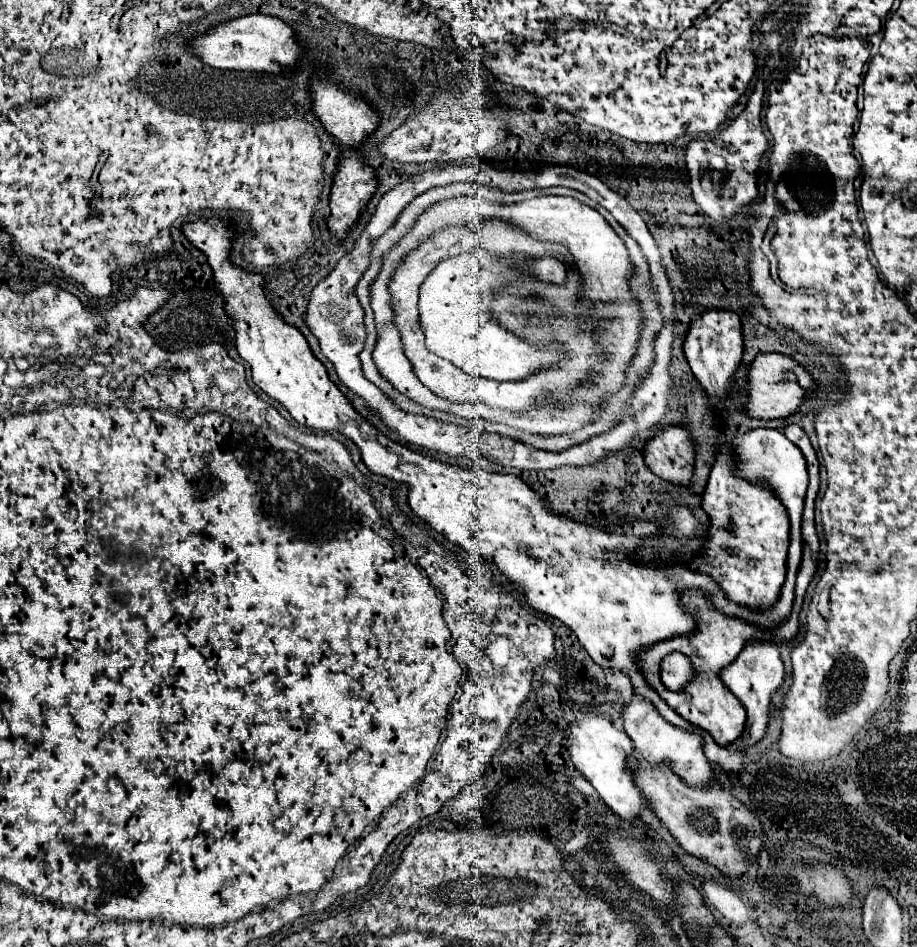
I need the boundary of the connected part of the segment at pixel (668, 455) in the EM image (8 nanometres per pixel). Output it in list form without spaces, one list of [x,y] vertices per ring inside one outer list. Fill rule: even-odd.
[[[673,424],[647,440],[643,460],[655,476],[671,484],[689,486],[695,464],[693,438],[683,426]]]

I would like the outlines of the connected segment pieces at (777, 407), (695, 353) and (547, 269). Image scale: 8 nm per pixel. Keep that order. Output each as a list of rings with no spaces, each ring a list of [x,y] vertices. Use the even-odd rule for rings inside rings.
[[[759,354],[747,374],[747,402],[743,404],[743,410],[751,418],[761,420],[773,420],[773,418],[787,418],[793,414],[799,404],[805,400],[807,392],[811,392],[813,380],[811,374],[801,368],[795,360],[783,354]]]
[[[707,310],[703,312],[703,316],[695,316],[689,322],[683,350],[695,378],[699,380],[707,396],[713,400],[725,398],[727,390],[731,388],[731,378],[739,368],[743,356],[743,334],[739,316],[729,310]]]
[[[541,258],[535,262],[535,272],[543,282],[563,282],[565,280],[565,266],[557,258]]]

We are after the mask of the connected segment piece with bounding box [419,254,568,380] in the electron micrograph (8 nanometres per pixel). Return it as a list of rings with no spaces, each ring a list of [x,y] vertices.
[[[459,254],[455,258],[437,264],[437,268],[421,284],[421,294],[419,294],[419,316],[421,316],[419,320],[425,332],[427,348],[433,354],[453,362],[461,370],[467,370],[469,374],[493,378],[493,380],[523,380],[525,376],[533,374],[537,368],[545,364],[553,366],[568,358],[565,351],[557,348],[558,343],[550,344],[547,348],[539,348],[535,344],[525,342],[511,330],[501,328],[497,322],[493,322],[487,316],[487,308],[491,306],[493,292],[499,286],[505,286],[505,262],[465,262],[465,254]]]

